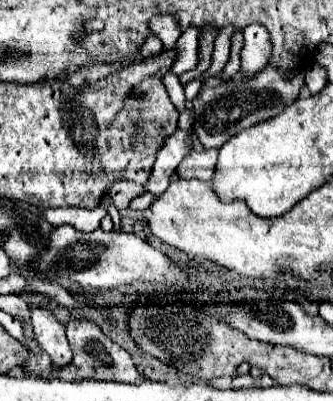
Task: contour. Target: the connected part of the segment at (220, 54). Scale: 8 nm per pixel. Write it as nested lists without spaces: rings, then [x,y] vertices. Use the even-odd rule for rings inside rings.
[[[232,25],[225,27],[218,33],[214,42],[211,67],[205,72],[205,76],[201,76],[201,78],[209,78],[212,75],[217,76],[222,73],[223,68],[229,60],[233,33],[234,29]]]

